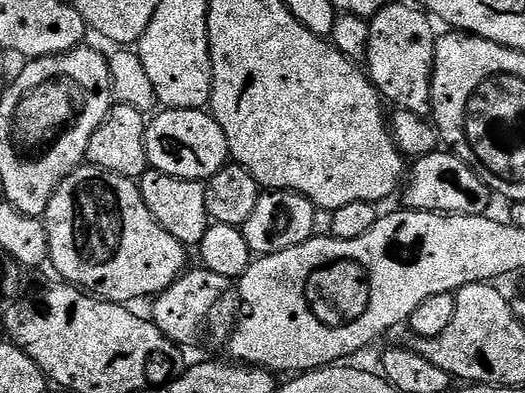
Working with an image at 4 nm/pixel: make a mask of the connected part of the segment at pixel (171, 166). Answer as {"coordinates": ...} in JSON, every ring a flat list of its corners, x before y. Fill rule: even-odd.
{"coordinates":[[164,108,147,127,147,160,150,168,170,177,206,182,217,170,228,164,225,131,210,112,201,109]]}

